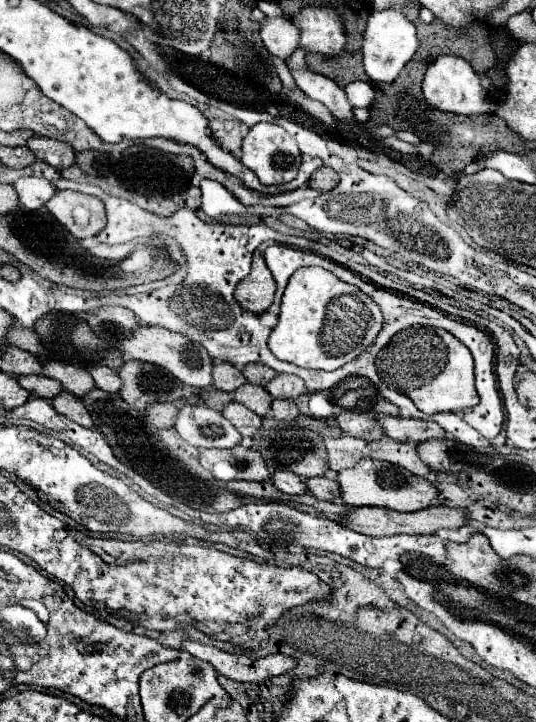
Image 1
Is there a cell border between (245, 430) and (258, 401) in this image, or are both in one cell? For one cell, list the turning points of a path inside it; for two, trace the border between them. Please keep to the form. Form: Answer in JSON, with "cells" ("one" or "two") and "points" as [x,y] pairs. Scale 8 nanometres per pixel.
{"cells":"two","points":[[233,401],[241,402],[246,408],[249,408],[263,419]]}

